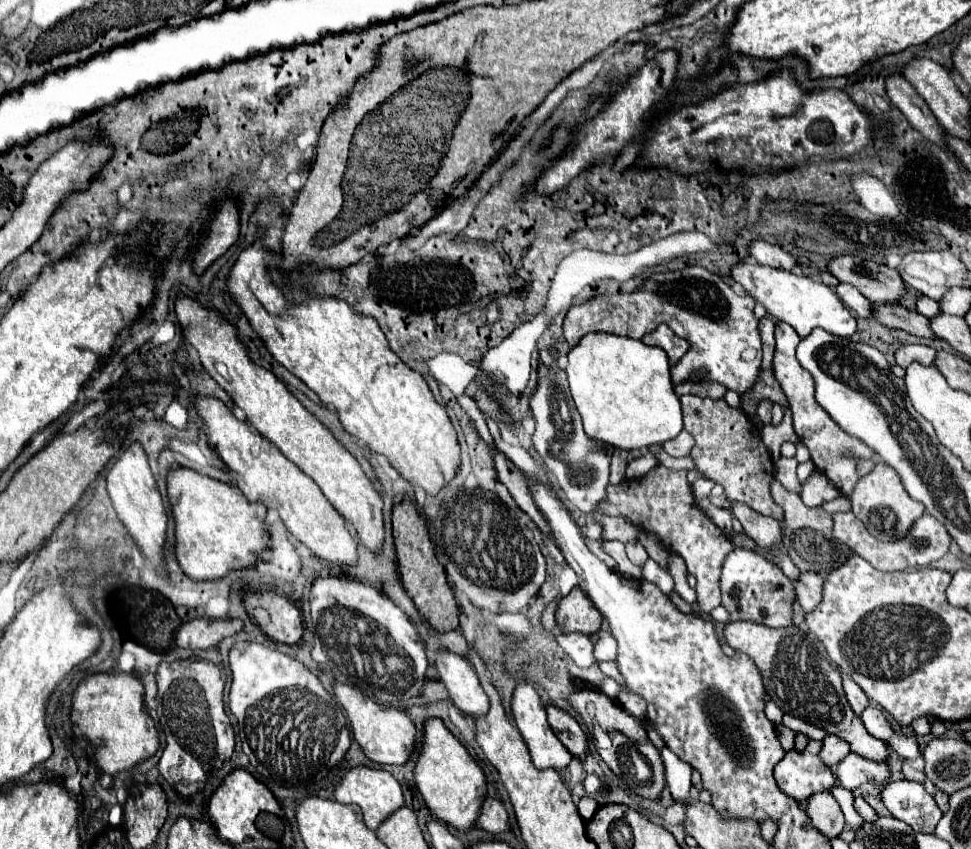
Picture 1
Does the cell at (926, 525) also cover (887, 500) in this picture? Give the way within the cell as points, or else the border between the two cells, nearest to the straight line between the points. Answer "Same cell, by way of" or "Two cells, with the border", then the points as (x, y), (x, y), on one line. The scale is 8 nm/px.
Two cells, with the border (898, 540), (905, 538), (915, 525), (915, 522), (926, 513)

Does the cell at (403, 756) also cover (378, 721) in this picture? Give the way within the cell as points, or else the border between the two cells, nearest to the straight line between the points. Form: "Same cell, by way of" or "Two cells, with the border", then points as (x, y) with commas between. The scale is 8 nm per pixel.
Same cell, by way of (388, 738)

